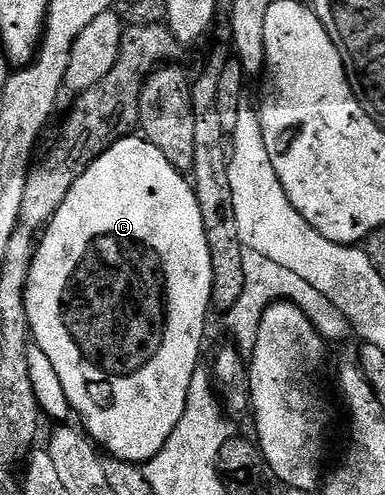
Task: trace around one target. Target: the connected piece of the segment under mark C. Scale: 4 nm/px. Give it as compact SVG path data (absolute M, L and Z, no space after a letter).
M141 135L125 137L103 151L103 155L99 155L99 159L95 159L95 163L91 163L91 167L87 167L79 179L75 179L75 187L67 191L67 199L63 199L59 211L55 211L40 234L37 254L33 256L25 284L25 306L32 340L54 364L67 403L74 414L81 416L80 424L84 432L109 457L134 463L152 459L161 450L163 443L167 443L171 431L175 431L175 423L183 419L191 379L202 360L201 340L205 337L205 320L211 314L211 251L207 247L207 231L203 231L203 215L199 211L197 196L186 174L171 167L171 163L167 163L167 155L163 155L159 147Z

